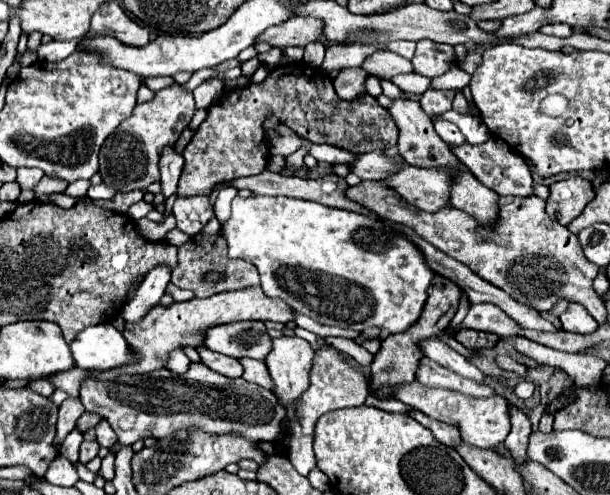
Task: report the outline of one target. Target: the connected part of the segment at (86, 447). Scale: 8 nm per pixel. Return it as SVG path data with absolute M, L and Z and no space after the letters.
M82 442L80 446L80 462L88 464L92 458L98 456L98 442Z

